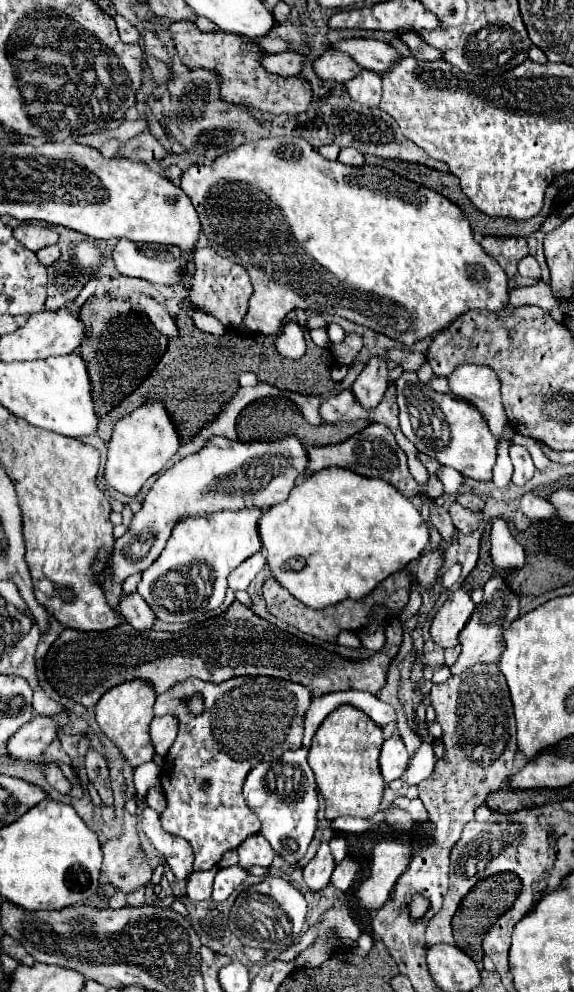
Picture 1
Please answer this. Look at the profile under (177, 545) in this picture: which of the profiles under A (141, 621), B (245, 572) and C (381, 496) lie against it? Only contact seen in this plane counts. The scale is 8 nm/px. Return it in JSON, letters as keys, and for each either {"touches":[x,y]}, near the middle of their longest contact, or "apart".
{"A":{"touches":[148,604]},"B":{"touches":[239,565]},"C":{"touches":[258,531]}}

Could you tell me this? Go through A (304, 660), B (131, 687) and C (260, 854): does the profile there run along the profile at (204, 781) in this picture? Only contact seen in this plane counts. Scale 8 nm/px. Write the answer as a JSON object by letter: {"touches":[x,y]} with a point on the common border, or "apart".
{"A":{"touches":[238,676]},"B":{"touches":[153,706]},"C":{"touches":[248,837]}}

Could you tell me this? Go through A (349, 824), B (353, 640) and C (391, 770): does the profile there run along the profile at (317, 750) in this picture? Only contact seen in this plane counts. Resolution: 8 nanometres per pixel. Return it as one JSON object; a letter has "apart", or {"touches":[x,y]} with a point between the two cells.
{"A":{"touches":[349,816]},"B":"apart","C":{"touches":[379,763]}}

